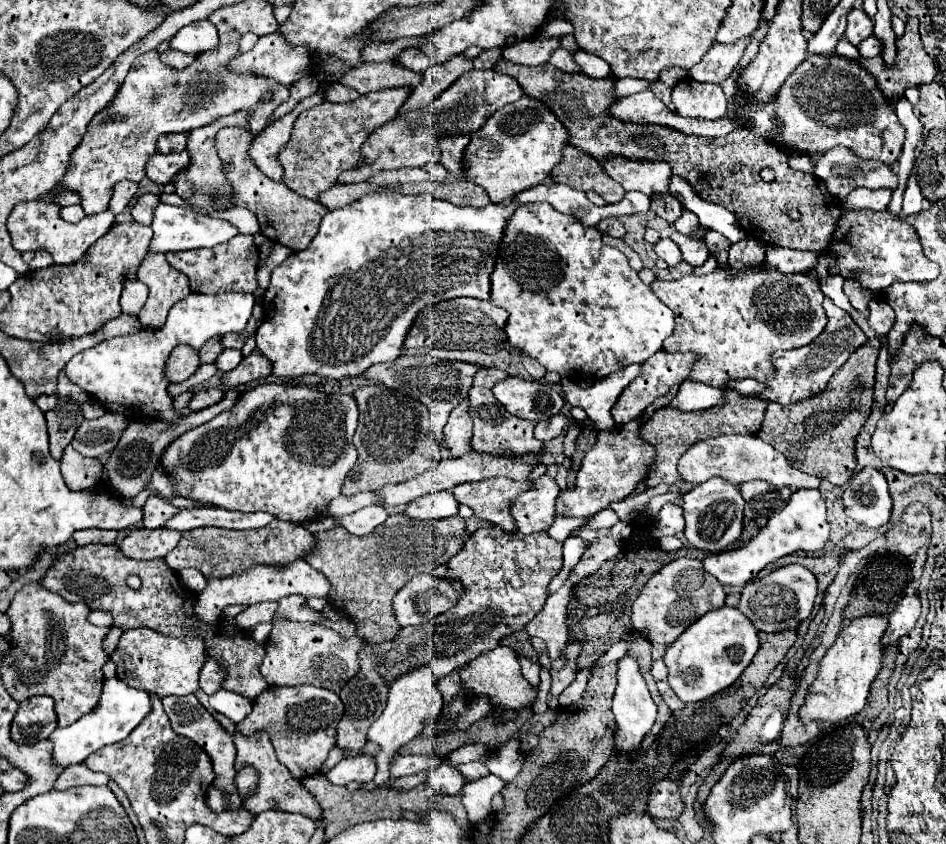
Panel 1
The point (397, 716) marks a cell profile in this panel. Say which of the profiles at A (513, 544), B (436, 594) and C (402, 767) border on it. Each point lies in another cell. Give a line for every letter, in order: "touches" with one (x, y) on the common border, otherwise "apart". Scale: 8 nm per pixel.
A: touches (417, 667)
B: apart
C: touches (389, 767)

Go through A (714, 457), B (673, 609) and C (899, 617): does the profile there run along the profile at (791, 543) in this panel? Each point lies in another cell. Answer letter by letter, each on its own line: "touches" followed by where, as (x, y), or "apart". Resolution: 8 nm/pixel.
A: touches (805, 488)
B: touches (712, 575)
C: apart

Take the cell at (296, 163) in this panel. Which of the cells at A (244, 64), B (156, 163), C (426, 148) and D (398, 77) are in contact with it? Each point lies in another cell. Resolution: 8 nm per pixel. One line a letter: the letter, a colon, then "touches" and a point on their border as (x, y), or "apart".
A: apart
B: apart
C: touches (361, 148)
D: touches (386, 88)

